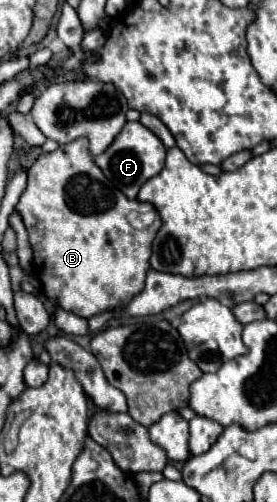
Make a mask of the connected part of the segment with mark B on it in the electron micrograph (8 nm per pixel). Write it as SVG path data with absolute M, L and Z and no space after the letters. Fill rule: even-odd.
M86 138L62 144L54 152L40 154L28 170L28 186L16 208L22 214L34 250L32 272L40 280L42 294L62 310L80 318L92 318L102 312L124 308L144 290L144 278L150 270L152 240L162 220L152 204L130 200L120 190L112 188L112 182L108 182L104 172L96 166Z

